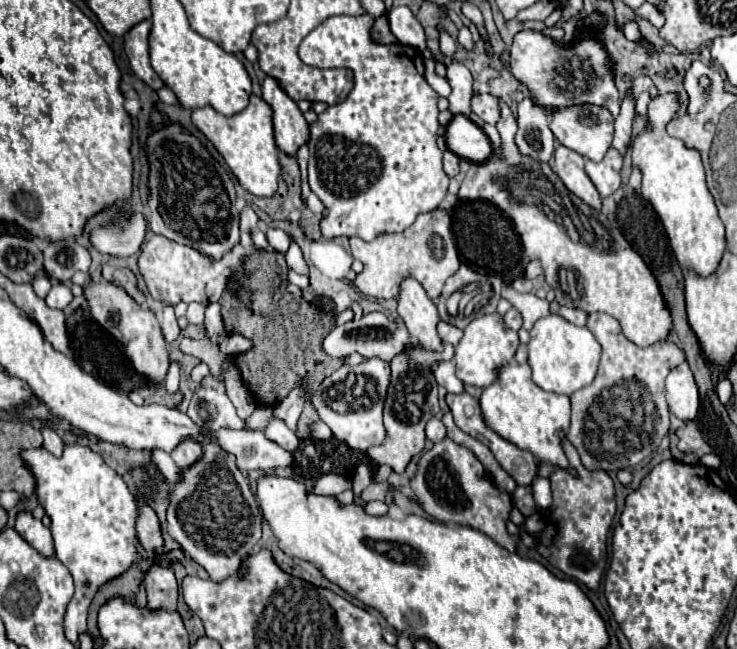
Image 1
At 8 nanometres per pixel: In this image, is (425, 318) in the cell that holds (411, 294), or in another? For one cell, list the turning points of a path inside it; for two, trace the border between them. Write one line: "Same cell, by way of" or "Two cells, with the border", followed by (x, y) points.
Same cell, by way of (419, 309)

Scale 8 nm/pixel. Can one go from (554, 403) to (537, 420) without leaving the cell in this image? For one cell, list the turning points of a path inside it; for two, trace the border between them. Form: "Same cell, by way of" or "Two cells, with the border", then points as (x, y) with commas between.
Same cell, by way of (550, 414)

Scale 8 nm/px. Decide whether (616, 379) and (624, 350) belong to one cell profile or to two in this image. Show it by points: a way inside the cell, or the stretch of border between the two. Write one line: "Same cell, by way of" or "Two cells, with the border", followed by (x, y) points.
Same cell, by way of (617, 365)

